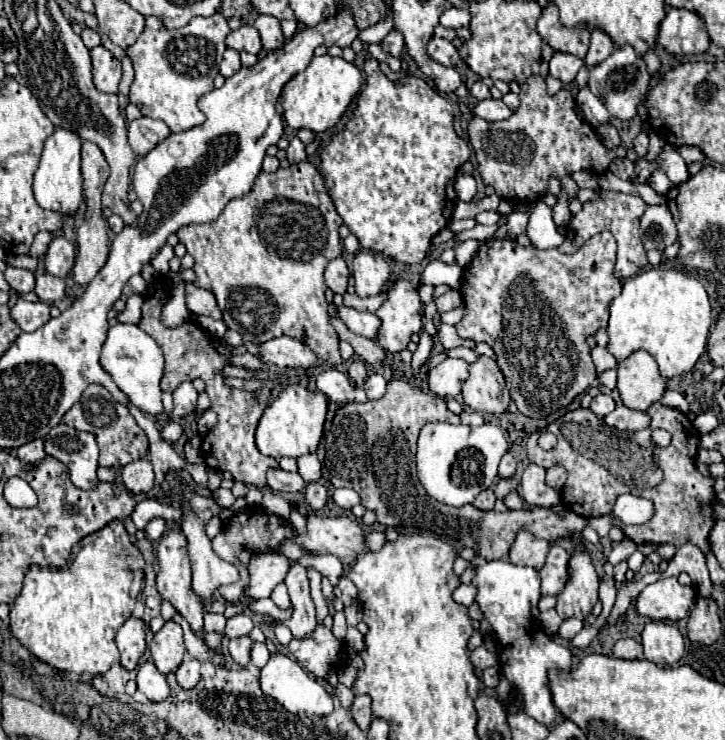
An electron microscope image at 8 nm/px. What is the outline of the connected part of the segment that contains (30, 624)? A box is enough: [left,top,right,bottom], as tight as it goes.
[9,520,145,676]

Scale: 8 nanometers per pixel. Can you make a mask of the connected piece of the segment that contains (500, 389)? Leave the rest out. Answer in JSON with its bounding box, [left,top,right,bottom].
[463,356,511,414]

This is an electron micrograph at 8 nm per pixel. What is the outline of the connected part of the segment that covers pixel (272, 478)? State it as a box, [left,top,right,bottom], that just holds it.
[267,470,305,494]

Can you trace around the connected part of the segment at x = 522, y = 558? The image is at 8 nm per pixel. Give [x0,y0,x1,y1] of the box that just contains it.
[509,530,551,570]

